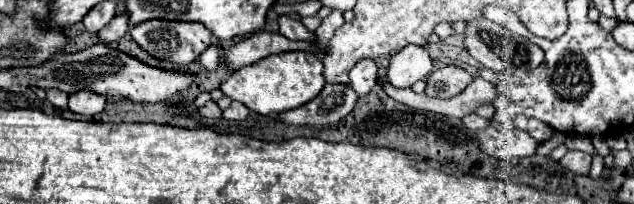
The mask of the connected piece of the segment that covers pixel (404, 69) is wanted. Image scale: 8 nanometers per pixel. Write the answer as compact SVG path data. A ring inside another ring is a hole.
M405 46L389 60L387 80L397 88L411 88L417 80L423 80L433 70L431 56L425 46Z

